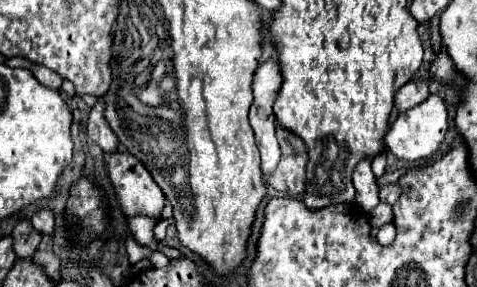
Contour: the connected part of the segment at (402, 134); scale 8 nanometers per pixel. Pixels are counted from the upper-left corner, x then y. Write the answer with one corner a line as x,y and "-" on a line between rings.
431,94
425,102
421,102
419,106
407,110
407,112
401,112
397,116
397,120
393,122
391,130
387,132
385,136
385,142
387,142
387,148
399,158
399,160
405,160
405,162
417,162
417,160
423,160
427,156
431,156
439,144
443,142
445,138
445,132
447,132
449,124
447,124
447,108
443,104
443,100
437,96
437,94

